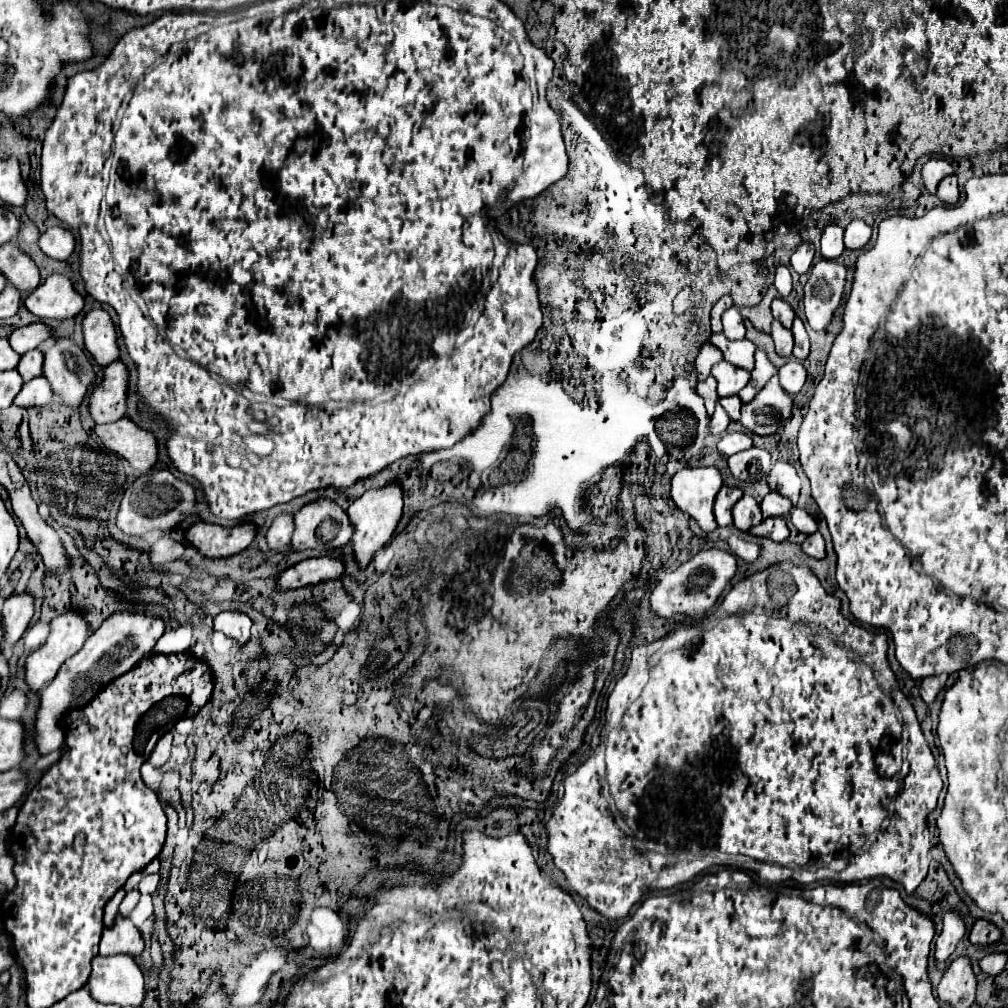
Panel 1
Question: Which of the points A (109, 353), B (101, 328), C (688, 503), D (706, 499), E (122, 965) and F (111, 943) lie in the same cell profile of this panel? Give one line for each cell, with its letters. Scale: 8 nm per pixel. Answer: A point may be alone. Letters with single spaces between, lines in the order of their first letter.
A B
C D
E
F

